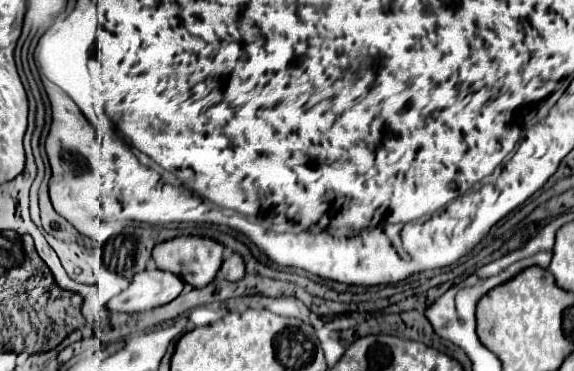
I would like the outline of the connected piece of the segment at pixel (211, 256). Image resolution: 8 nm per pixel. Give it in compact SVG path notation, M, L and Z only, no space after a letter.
M181 236L161 242L153 248L153 260L159 270L177 274L193 288L207 286L221 268L223 246L209 238Z

